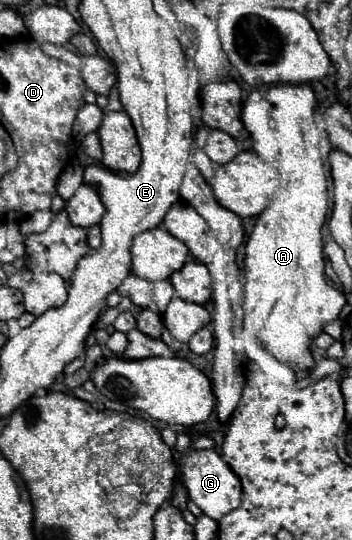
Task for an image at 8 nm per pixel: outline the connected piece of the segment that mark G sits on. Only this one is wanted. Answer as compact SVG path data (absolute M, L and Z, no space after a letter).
M195 450L195 452L191 452L185 466L183 466L183 478L185 478L185 486L189 490L191 500L197 504L197 508L205 516L209 516L213 520L221 520L225 514L237 510L241 506L241 498L243 498L241 482L229 470L229 466L221 460L221 456L215 450Z

